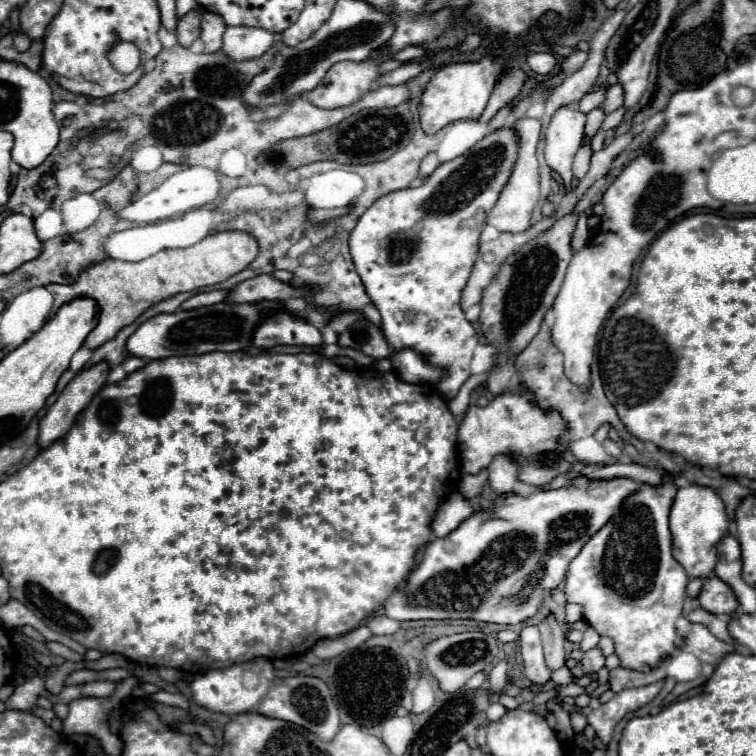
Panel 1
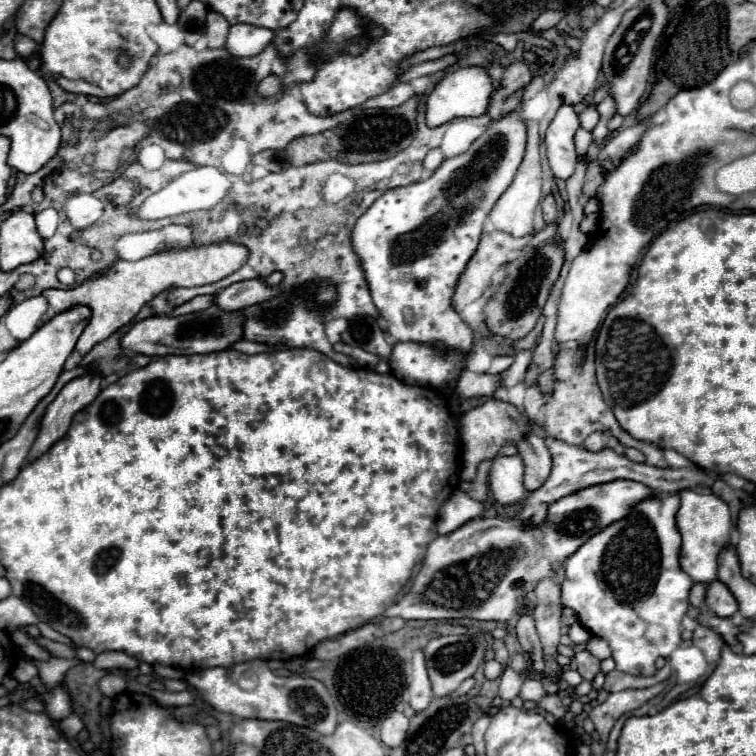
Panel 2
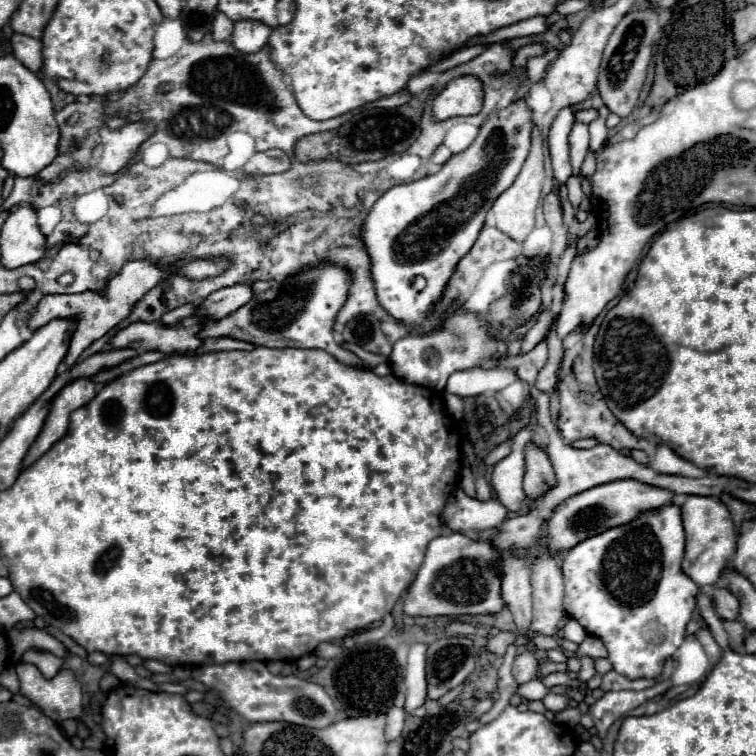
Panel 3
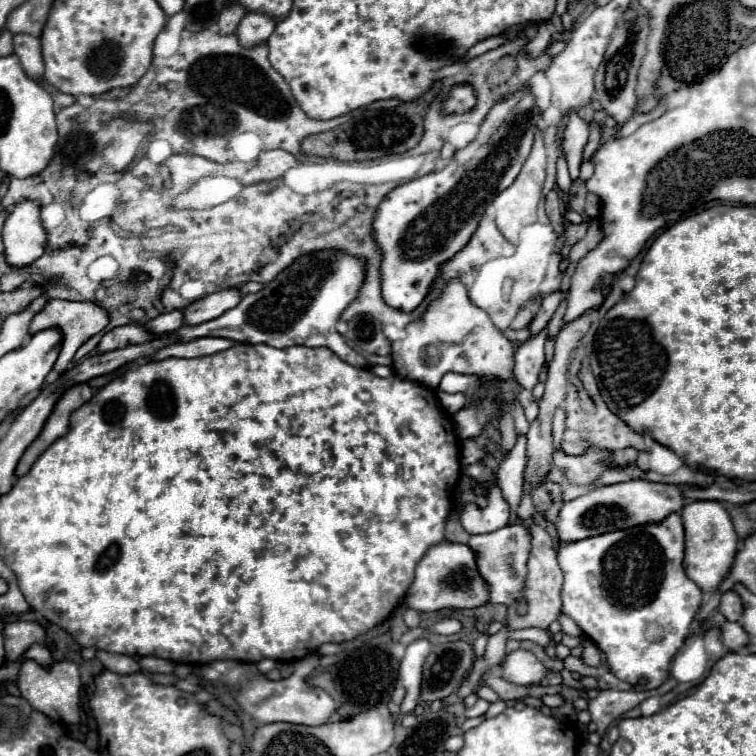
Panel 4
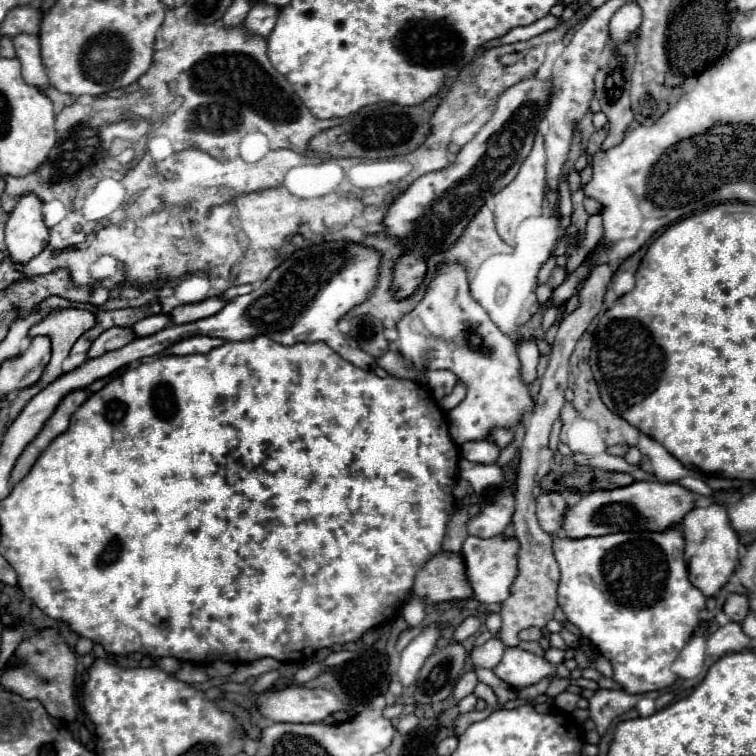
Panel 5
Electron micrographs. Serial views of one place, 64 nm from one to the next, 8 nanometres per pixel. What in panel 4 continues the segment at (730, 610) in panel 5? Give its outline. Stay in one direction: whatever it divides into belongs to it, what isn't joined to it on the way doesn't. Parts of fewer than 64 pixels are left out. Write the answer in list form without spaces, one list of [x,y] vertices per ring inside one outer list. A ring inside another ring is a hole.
[[[728,590],[720,596],[720,606],[718,610],[724,614],[726,620],[738,620],[742,616],[742,600],[736,592]]]

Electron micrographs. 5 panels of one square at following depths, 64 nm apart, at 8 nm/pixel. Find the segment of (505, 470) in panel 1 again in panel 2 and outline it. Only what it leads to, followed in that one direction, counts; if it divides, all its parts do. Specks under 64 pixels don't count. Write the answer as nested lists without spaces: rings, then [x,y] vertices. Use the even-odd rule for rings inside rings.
[[[498,456],[490,468],[490,492],[500,504],[518,504],[524,498],[524,464],[520,456]]]

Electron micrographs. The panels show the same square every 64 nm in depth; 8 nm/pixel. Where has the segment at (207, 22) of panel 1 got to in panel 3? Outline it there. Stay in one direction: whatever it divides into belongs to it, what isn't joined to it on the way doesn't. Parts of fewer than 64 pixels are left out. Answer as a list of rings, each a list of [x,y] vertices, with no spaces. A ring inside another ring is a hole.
[[[216,12],[214,20],[212,20],[212,32],[210,32],[212,40],[216,40],[216,42],[230,40],[232,28],[234,28],[234,22],[228,20],[228,16],[224,16],[222,12]]]

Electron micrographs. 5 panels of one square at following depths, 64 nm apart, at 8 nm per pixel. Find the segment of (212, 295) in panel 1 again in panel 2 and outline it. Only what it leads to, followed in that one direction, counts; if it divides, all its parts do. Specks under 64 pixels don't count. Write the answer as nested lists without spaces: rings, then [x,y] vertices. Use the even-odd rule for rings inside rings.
[[[208,294],[208,296],[196,296],[196,298],[192,298],[190,302],[178,306],[178,308],[172,312],[172,316],[180,316],[180,314],[188,314],[188,312],[200,312],[200,310],[204,310],[204,308],[210,308],[212,302],[214,302],[214,296],[210,296],[210,294]]]

